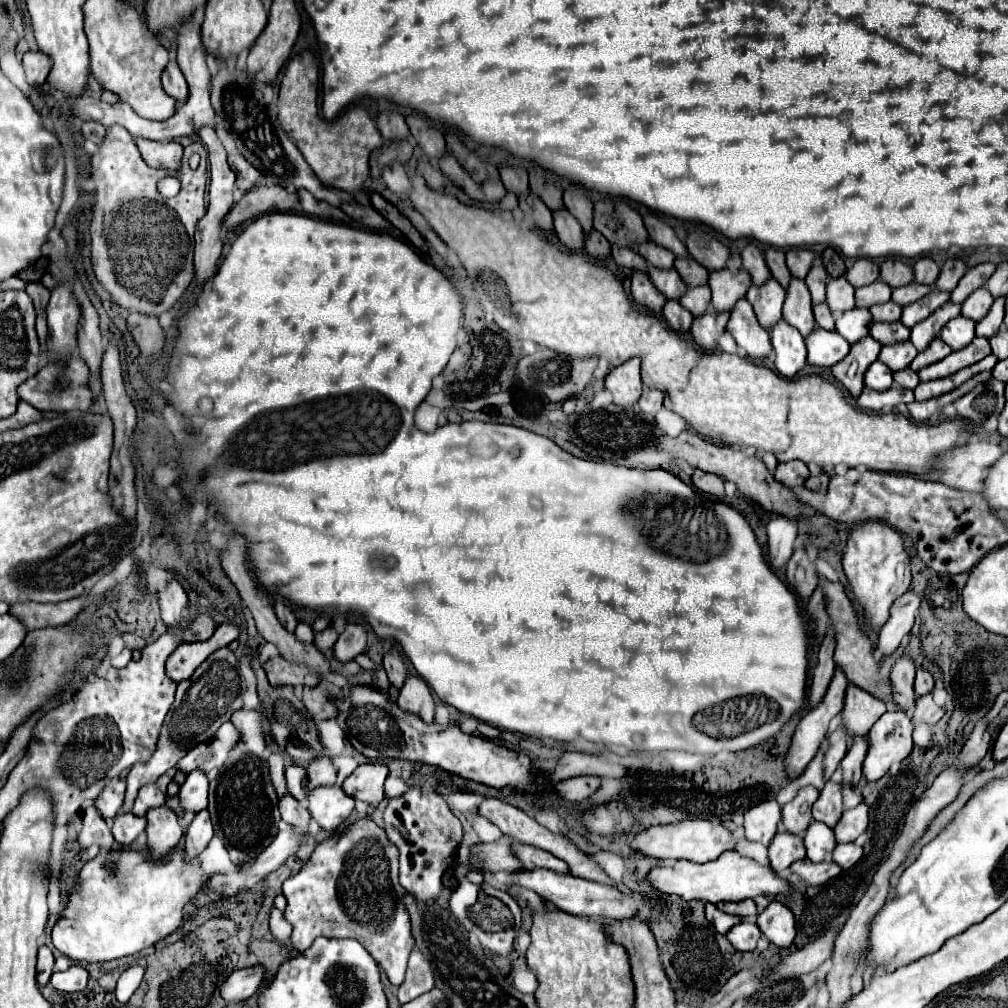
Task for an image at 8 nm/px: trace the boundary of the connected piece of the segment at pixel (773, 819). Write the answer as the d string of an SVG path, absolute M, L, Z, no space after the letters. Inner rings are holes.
M763 801L745 813L745 837L749 841L759 841L769 845L775 837L777 823L781 819L781 809L777 801Z

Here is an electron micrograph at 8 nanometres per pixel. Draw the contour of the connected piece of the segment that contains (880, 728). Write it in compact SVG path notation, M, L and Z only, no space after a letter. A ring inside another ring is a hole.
M887 711L873 725L869 739L871 749L863 763L863 775L867 781L881 779L893 761L903 761L913 751L913 725L905 711Z

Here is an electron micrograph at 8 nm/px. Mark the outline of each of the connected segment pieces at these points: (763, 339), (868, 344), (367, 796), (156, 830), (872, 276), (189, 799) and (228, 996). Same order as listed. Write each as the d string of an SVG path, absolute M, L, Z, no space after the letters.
M743 297L735 303L731 311L731 319L727 323L727 331L737 341L737 347L753 359L767 357L771 353L771 341L767 329L763 329L755 317L751 303Z
M867 335L861 341L857 341L855 345L851 345L851 351L843 361L839 361L837 365L831 367L835 379L839 383L843 383L855 399L863 391L863 375L865 375L867 367L879 357L879 351L881 351L879 341L875 341L871 335Z
M367 763L359 765L345 781L343 791L359 801L365 801L369 805L379 805L385 799L383 781L387 777L387 767L379 763Z
M167 805L153 807L151 811L147 811L145 817L147 817L145 833L147 833L149 849L151 849L153 857L163 857L179 843L179 839L183 835L179 819L177 819L175 811Z
M857 259L851 265L851 269L845 273L845 277L853 287L863 287L873 283L879 277L879 267L871 259Z
M191 771L179 791L181 807L191 813L199 813L207 807L207 775L203 771Z
M261 965L239 969L231 973L231 977L223 983L223 999L225 1001L243 1001L255 995L265 979L265 969Z

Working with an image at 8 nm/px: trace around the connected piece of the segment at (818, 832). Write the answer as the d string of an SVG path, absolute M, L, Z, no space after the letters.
M813 821L807 829L807 835L805 835L805 847L807 847L807 859L819 863L819 861L825 861L831 851L835 849L837 845L837 839L835 839L835 833L831 827L827 827L825 823L821 821Z

